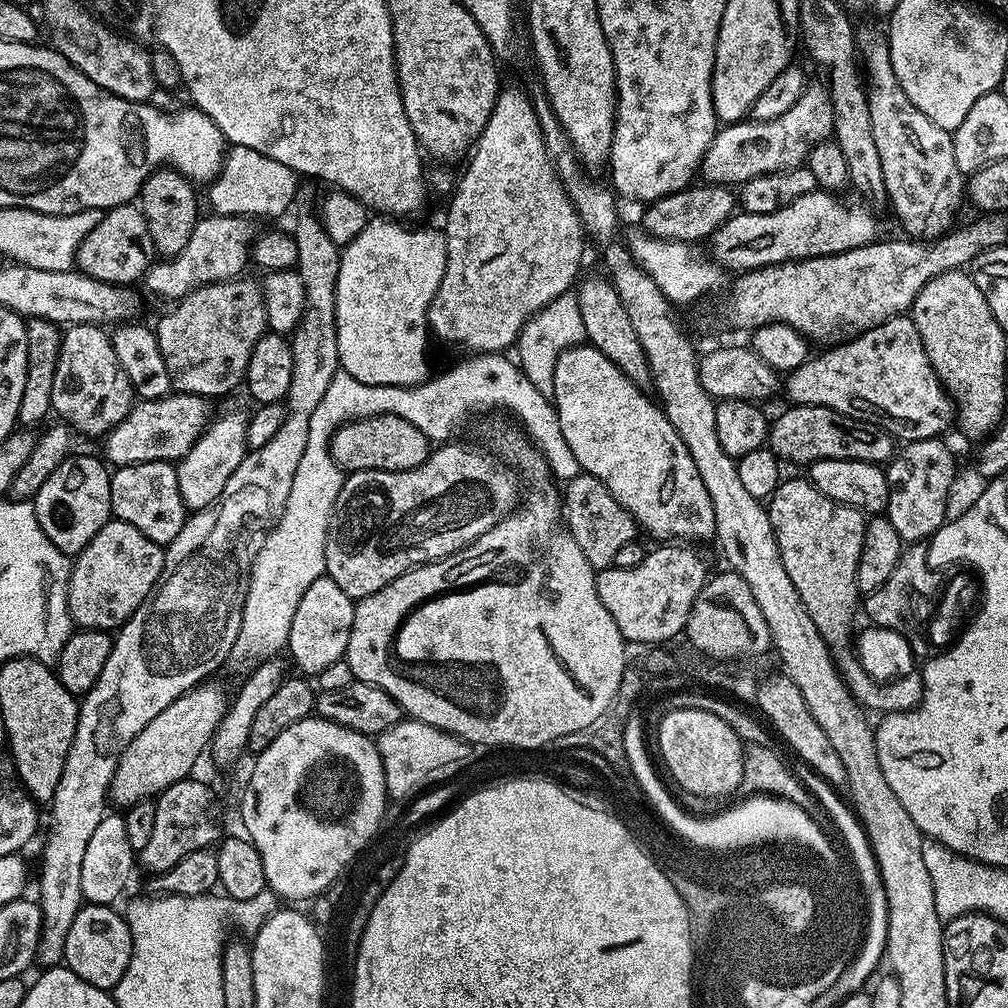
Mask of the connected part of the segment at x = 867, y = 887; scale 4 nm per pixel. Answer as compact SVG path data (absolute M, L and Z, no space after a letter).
M802 760L798 763L800 763L798 768L795 767L794 770L796 777L807 793L812 798L814 796L830 816L837 832L846 844L847 850L845 851L860 866L858 873L863 888L862 892L870 895L870 900L872 900L870 904L872 905L872 915L868 917L868 925L861 946L852 962L828 991L829 997L832 996L834 1000L841 1000L857 991L861 991L866 986L864 985L866 980L871 976L880 960L881 962L883 961L888 942L888 903L886 902L885 887L882 886L880 868L876 865L876 859L873 856L868 836L865 834L863 825L857 818L855 811L845 801L844 803L842 802L841 798L836 794L837 789L813 771L806 761Z

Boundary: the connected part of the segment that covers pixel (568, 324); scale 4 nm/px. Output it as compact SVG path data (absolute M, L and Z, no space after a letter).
M574 292L559 294L556 299L550 301L543 308L539 308L524 323L516 341L519 367L527 376L528 381L532 382L541 394L551 397L556 390L556 364L560 353L569 347L579 345L585 338L579 295Z

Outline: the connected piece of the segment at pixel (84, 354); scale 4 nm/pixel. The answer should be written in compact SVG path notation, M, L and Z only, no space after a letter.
M76 324L69 332L65 331L62 336L62 352L66 357L66 364L68 360L68 376L72 379L72 385L68 388L69 394L72 395L68 400L68 408L76 415L76 426L88 436L103 437L132 411L133 382L115 354L109 333L104 333L96 324Z

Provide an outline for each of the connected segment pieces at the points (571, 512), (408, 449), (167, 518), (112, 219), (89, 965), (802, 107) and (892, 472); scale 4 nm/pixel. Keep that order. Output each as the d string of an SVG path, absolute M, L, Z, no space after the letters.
M581 471L563 485L562 492L562 520L568 533L574 538L578 550L587 558L593 569L609 567L618 548L628 540L635 540L638 536L638 525L625 508L610 494L602 481L594 478L589 472Z
M384 412L381 416L369 416L345 423L336 429L330 445L338 464L352 470L362 468L386 468L400 472L403 468L417 468L430 455L430 439L418 426L404 416Z
M153 458L139 464L125 464L115 471L111 473L113 509L123 519L137 522L163 541L174 540L186 521L177 465L168 458Z
M132 202L117 204L115 208L107 209L97 219L96 225L85 234L80 241L75 253L74 260L79 271L96 280L102 280L114 285L127 285L131 276L136 276L145 271L150 259L144 253L144 244L149 243L148 219L139 207Z
M85 903L78 910L74 922L70 926L70 934L66 945L76 959L75 967L81 976L101 982L106 986L114 986L122 978L126 966L130 966L132 957L132 926L125 913L115 912L111 903Z
M823 83L822 85L816 84L813 88L805 87L801 91L799 98L794 102L794 106L790 106L786 110L786 114L782 114L778 118L763 122L732 122L721 127L704 156L702 176L704 172L705 178L708 179L705 181L709 185L720 186L728 182L724 180L743 182L762 174L785 172L791 168L799 168L807 161L813 148L825 143L832 135L833 114L832 103L829 100L829 89Z
M913 438L903 448L904 445L893 455L886 468L888 474L886 515L894 530L898 530L901 541L920 542L945 523L947 495L958 471L958 464L952 461L951 450L940 441L940 438L931 440Z

